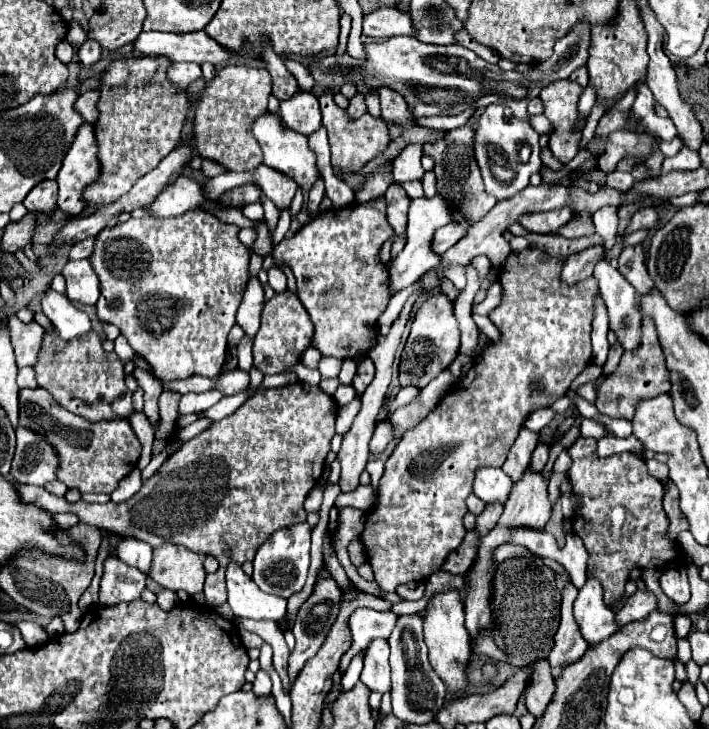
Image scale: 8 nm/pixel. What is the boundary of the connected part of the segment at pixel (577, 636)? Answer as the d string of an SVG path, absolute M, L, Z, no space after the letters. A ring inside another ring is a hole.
M565 581L563 601L561 601L561 625L555 633L555 645L547 657L551 667L557 667L561 663L575 663L587 651L587 643L581 637L579 625L573 617L575 597L577 597L577 587L571 581Z

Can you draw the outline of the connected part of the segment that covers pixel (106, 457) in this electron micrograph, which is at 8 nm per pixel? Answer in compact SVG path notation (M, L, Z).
M45 389L19 391L19 425L43 433L49 443L57 447L57 455L61 459L61 471L57 475L59 481L67 487L77 487L81 493L113 493L119 481L135 469L141 455L141 443L127 419L91 423L69 413Z

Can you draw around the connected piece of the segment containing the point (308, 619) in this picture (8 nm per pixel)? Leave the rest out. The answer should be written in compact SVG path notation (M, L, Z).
M319 577L317 583L315 583L315 587L313 587L311 597L301 605L301 609L297 613L297 621L295 621L293 629L291 629L293 635L295 635L295 641L297 641L295 651L289 657L289 677L291 677L291 681L299 675L301 667L321 649L321 643L325 641L325 635L331 631L331 627L333 627L333 623L337 619L341 597L343 595L341 595L341 589L337 587L335 579L331 579L331 577Z

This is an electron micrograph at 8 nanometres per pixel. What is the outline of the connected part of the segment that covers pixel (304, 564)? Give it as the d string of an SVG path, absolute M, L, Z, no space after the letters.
M297 523L293 527L275 531L259 547L253 559L253 581L259 585L261 591L289 599L305 585L309 569L309 549L311 549L311 527L307 523Z

